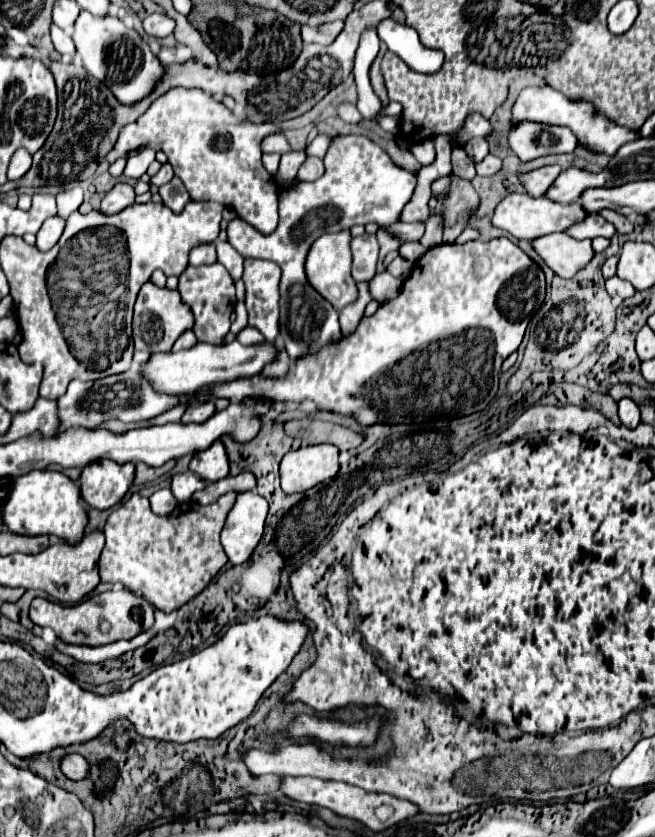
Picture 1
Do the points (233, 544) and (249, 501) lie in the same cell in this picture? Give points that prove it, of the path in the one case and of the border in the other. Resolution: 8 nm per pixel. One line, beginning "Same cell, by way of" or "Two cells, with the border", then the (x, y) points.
Same cell, by way of (243, 523)

